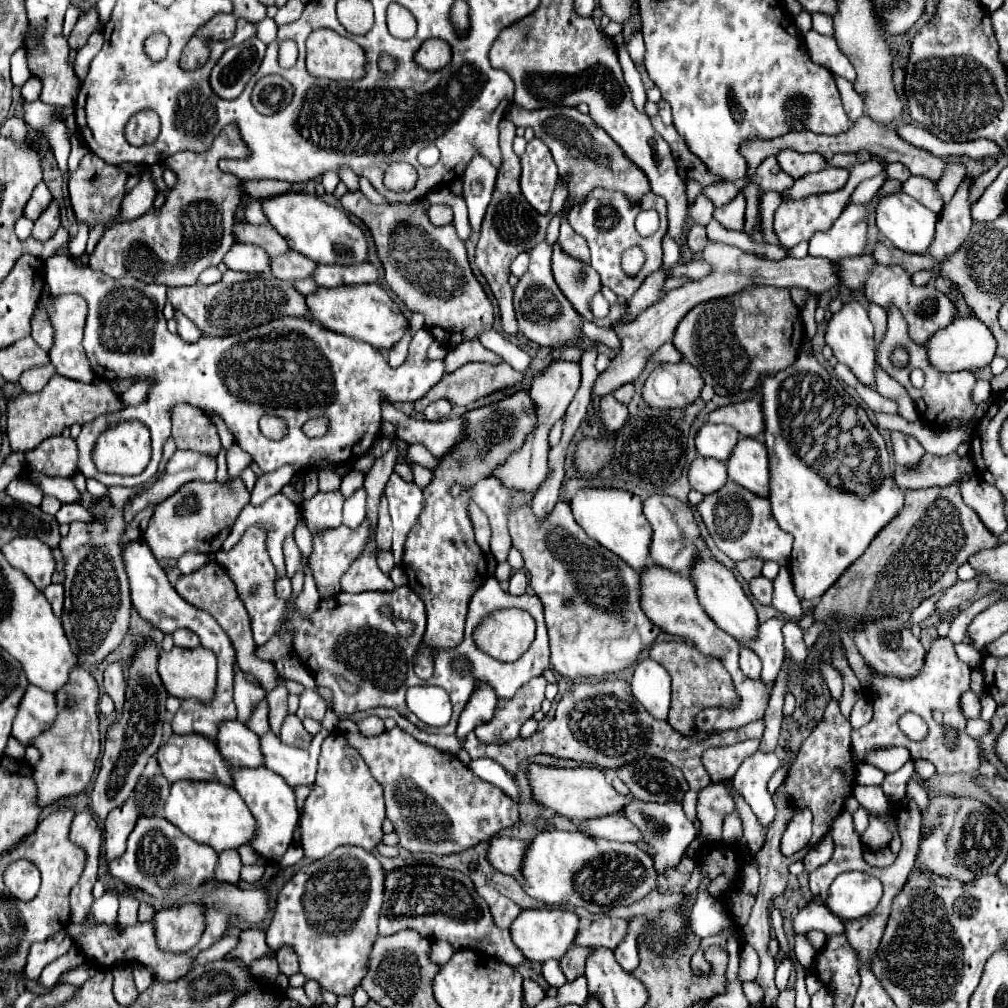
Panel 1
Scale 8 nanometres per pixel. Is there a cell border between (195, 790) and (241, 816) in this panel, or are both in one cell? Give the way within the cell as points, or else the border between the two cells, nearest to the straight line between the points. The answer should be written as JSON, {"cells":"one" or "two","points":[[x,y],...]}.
{"cells":"one","points":[[203,793]]}

